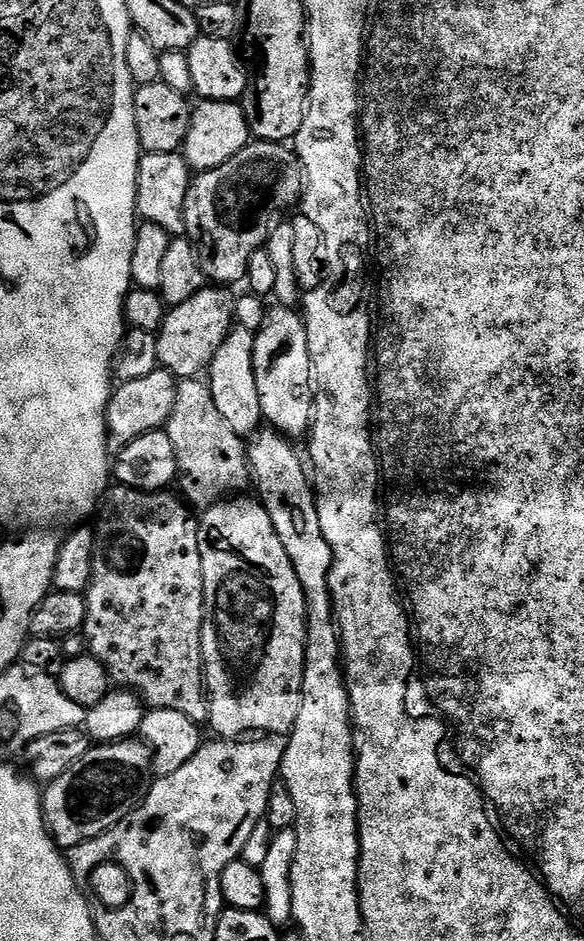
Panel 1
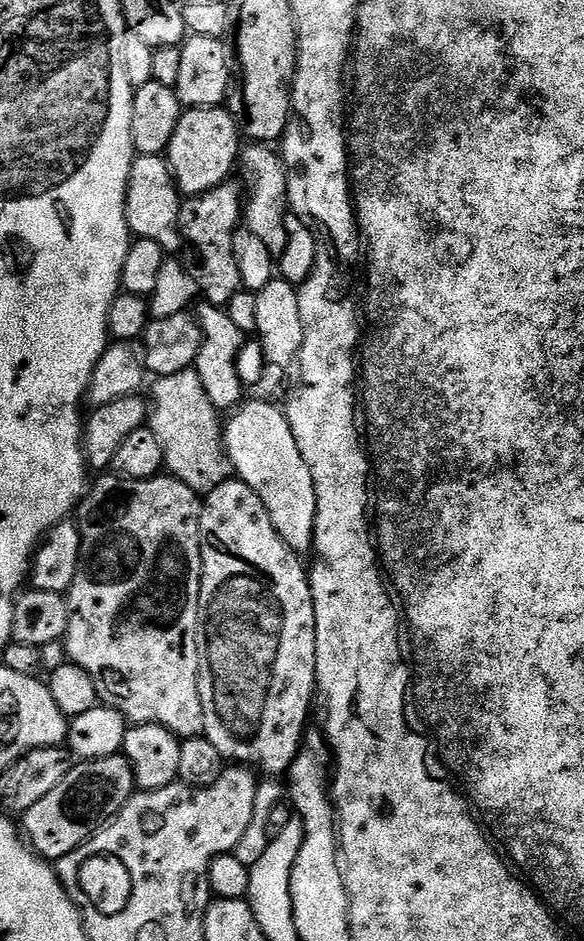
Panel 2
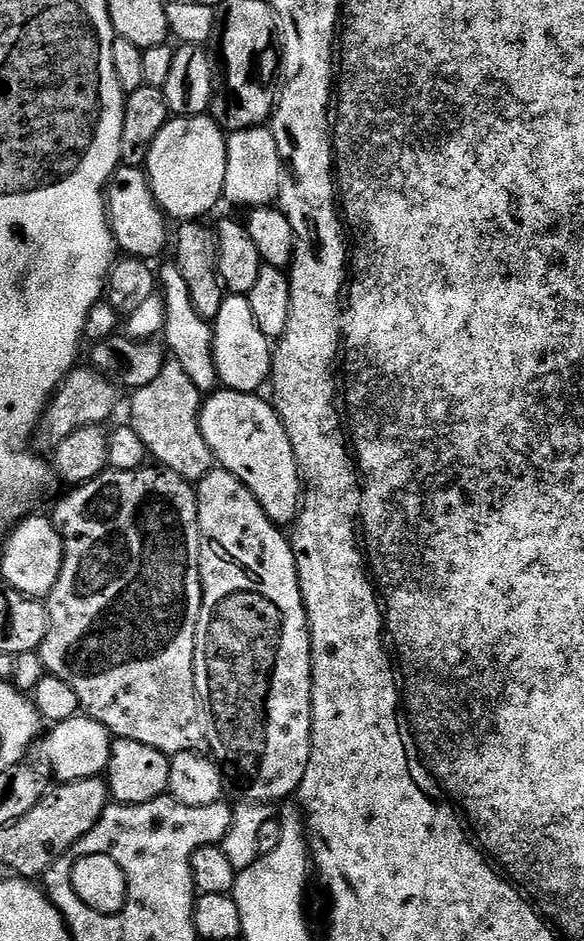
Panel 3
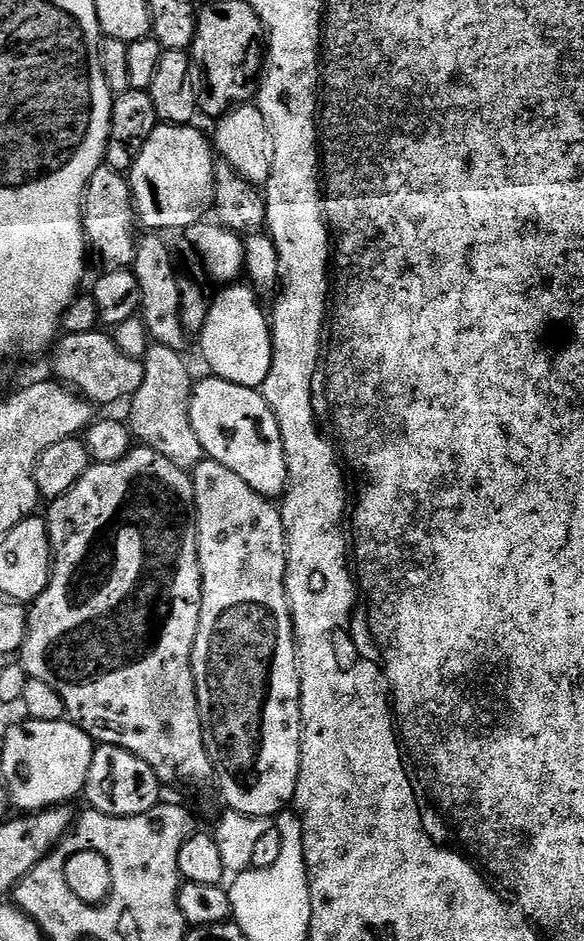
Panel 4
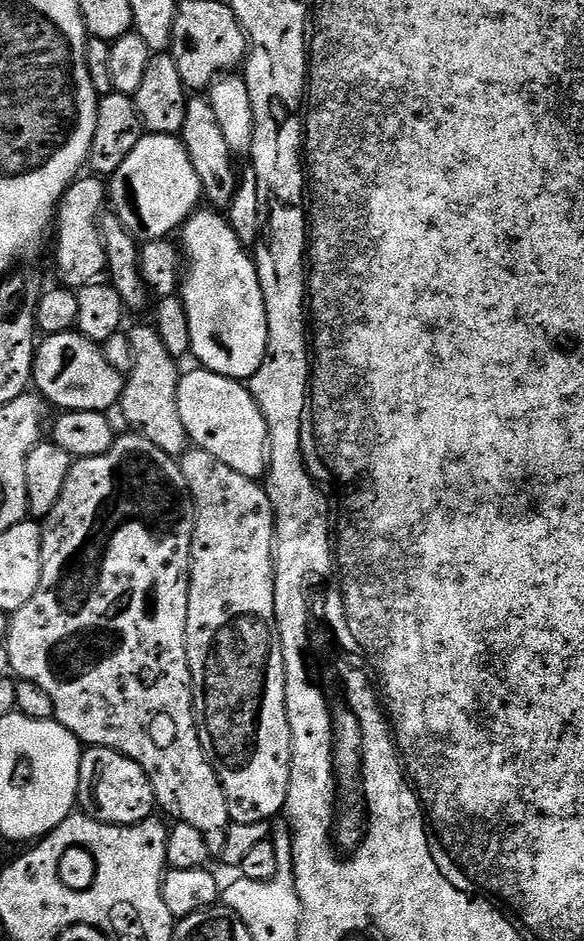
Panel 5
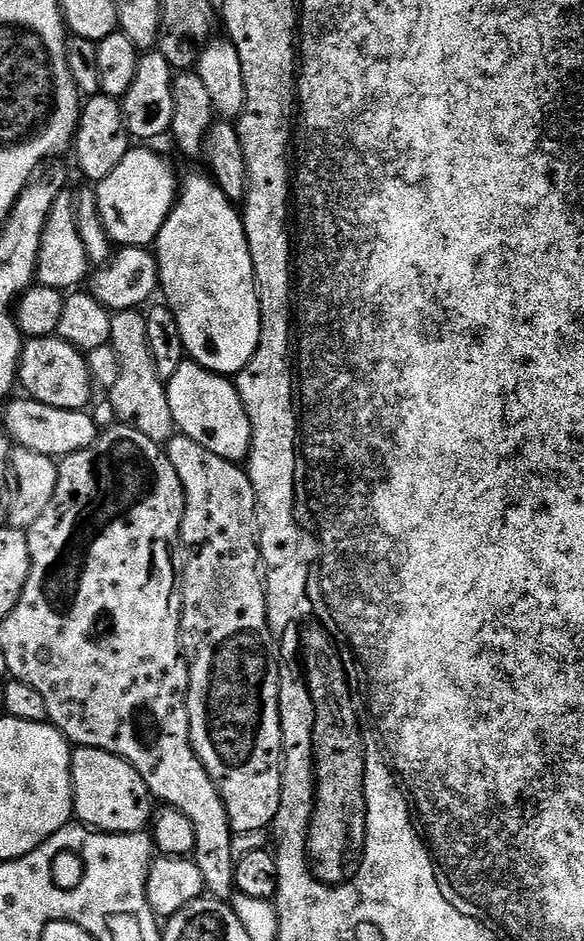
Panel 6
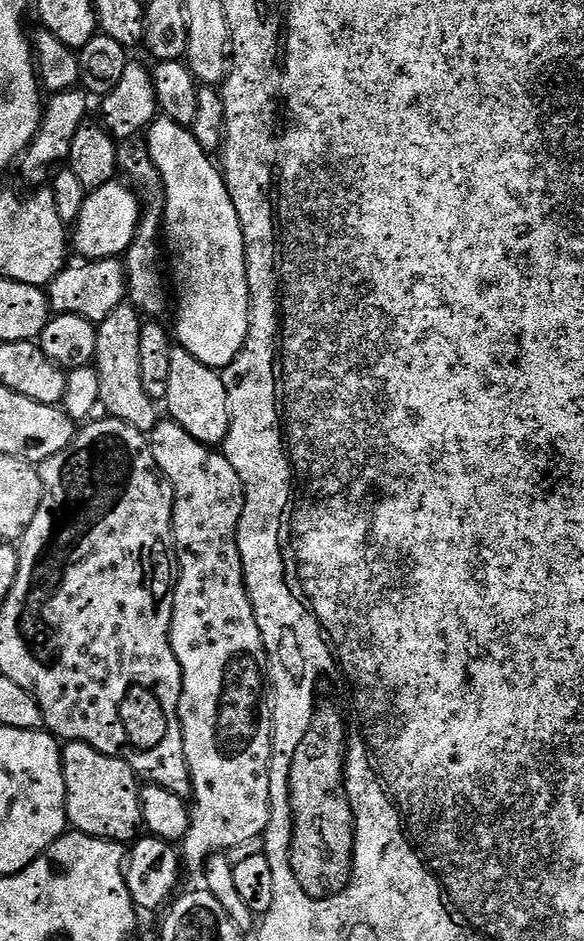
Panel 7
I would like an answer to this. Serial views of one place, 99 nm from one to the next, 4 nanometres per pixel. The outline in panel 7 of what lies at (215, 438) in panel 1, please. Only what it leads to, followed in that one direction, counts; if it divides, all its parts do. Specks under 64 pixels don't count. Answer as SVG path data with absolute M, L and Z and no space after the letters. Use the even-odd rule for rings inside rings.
M128 302L120 304L114 314L105 318L98 326L98 350L94 367L100 375L100 402L106 406L108 416L134 426L134 430L151 434L158 423L158 404L142 387L142 358L138 358L141 323L141 313Z

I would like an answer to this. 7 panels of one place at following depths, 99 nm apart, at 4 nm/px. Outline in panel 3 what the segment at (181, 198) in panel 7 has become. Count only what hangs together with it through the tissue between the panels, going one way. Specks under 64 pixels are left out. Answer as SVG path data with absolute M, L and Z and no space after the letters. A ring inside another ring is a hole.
M225 295L222 310L218 310L214 321L212 349L216 351L216 372L225 389L256 394L263 384L265 387L269 383L274 352L262 330L258 330L247 296Z

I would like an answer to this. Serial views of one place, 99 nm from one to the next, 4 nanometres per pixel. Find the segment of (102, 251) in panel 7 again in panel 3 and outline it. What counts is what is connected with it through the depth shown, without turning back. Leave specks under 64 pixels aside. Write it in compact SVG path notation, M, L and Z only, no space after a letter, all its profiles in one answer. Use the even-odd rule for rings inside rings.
M211 115L172 116L169 118L166 126L162 126L162 130L158 130L158 138L154 138L154 142L150 146L146 165L148 181L165 216L176 222L196 222L204 218L204 215L216 203L221 203L226 182L227 153L228 136Z

